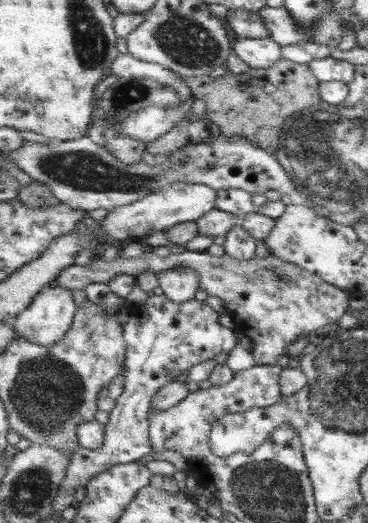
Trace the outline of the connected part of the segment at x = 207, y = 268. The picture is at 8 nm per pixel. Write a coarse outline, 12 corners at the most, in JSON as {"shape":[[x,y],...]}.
{"shape":[[143,252],[61,271],[76,292],[182,266],[226,302],[256,365],[335,323],[351,296],[273,254]]}

